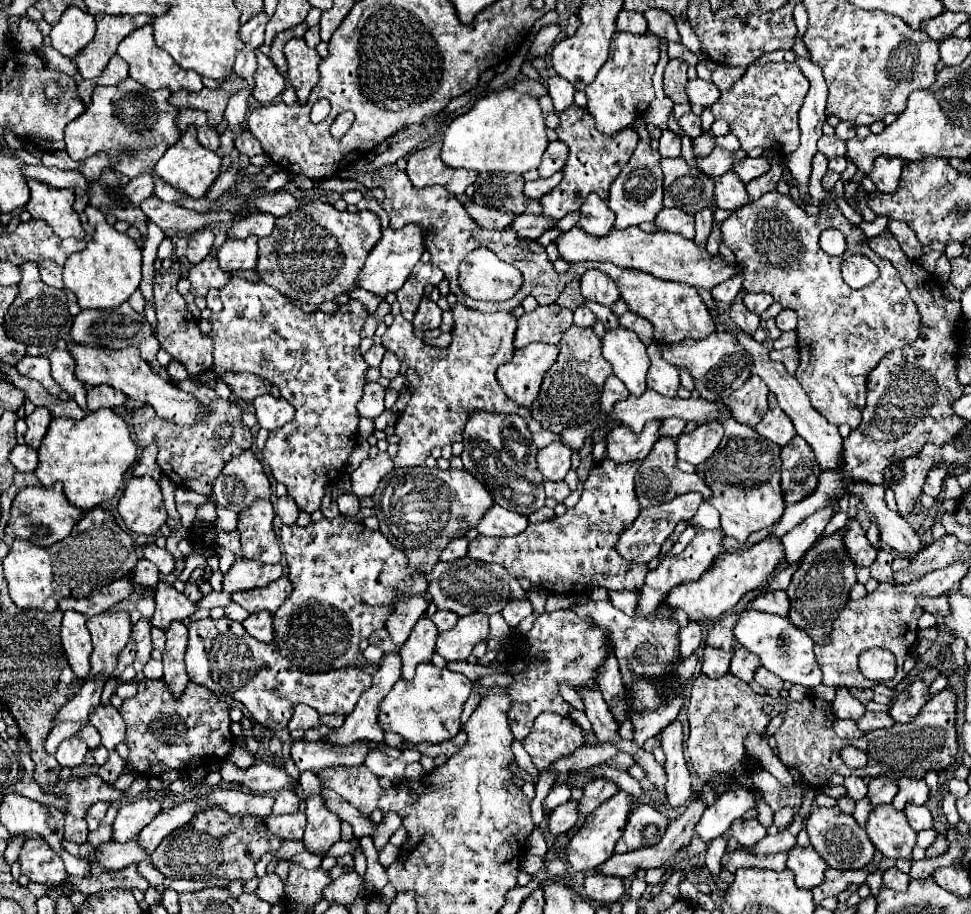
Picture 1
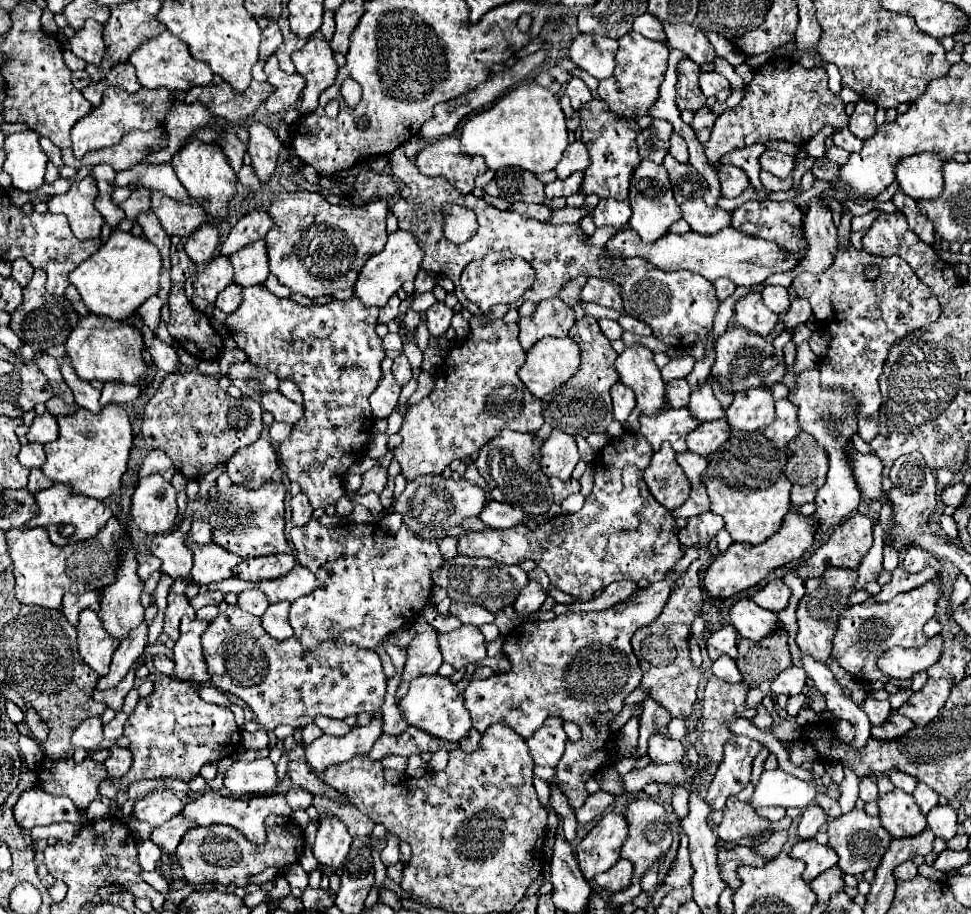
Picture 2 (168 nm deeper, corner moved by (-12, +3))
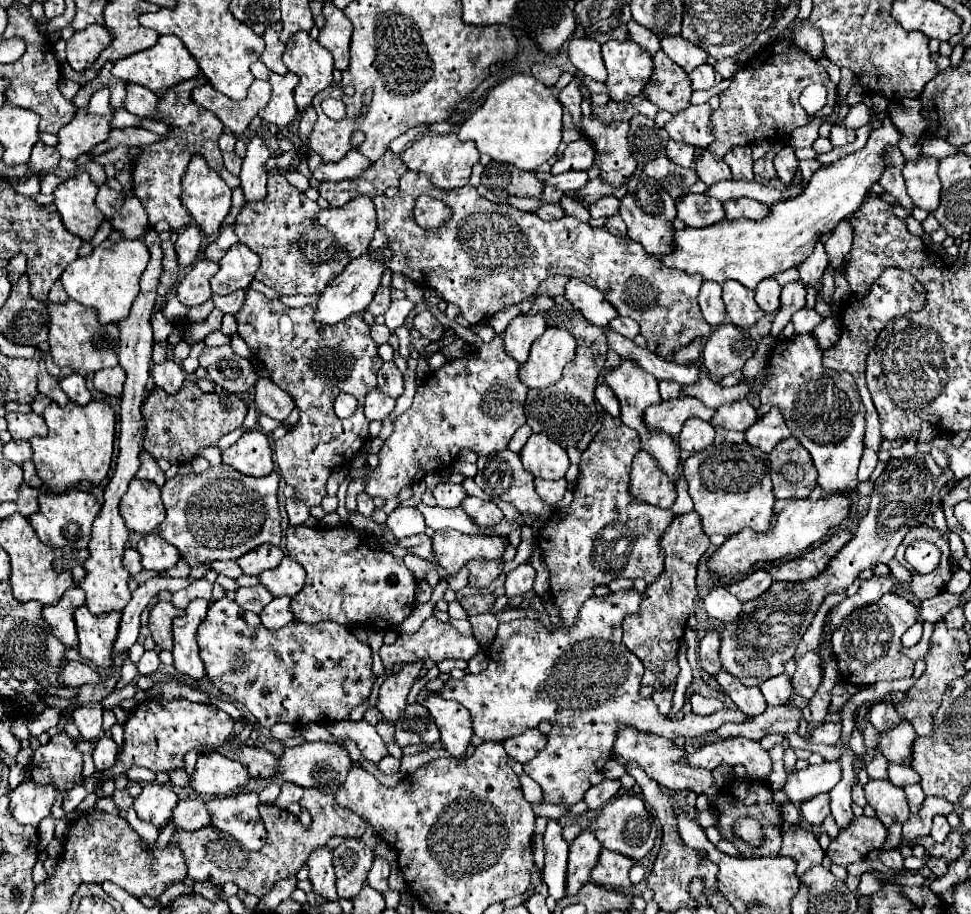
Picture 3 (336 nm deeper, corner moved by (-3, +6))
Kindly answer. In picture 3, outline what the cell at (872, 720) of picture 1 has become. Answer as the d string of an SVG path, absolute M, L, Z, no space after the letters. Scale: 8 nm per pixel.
M899 723L899 727L893 727L891 731L879 733L877 749L883 751L883 755L893 763L907 763L911 757L911 745L915 741L915 729L911 723Z

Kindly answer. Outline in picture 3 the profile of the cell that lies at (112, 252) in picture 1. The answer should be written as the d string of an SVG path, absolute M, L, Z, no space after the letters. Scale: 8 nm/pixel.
M105 239L101 245L97 245L91 255L75 259L61 275L61 283L65 287L65 293L91 309L97 309L101 323L119 323L123 317L127 317L131 303L139 295L139 279L149 263L149 251L141 239L121 239L113 243L111 239Z

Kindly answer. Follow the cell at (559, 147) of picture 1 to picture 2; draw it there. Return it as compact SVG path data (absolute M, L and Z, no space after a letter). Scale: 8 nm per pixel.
M574 142L570 144L564 154L562 154L562 160L558 162L556 166L556 172L558 172L558 178L568 178L572 172L578 172L578 170L586 170L588 168L588 162L590 162L590 154L588 154L588 148L582 144L582 142Z

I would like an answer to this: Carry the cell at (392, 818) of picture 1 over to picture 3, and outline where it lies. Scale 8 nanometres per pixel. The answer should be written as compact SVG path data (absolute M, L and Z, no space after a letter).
M375 857L373 867L369 871L369 879L367 879L369 885L373 889L377 889L379 893L383 893L383 891L389 889L387 887L387 877L389 877L389 863L387 863L387 859L385 857Z

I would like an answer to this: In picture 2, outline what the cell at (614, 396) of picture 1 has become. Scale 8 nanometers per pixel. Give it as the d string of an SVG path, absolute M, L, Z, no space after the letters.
M616 382L610 388L610 396L612 396L612 404L614 404L614 420L626 422L626 418L630 416L630 412L636 406L632 390L628 390L628 386L624 386L622 382Z

